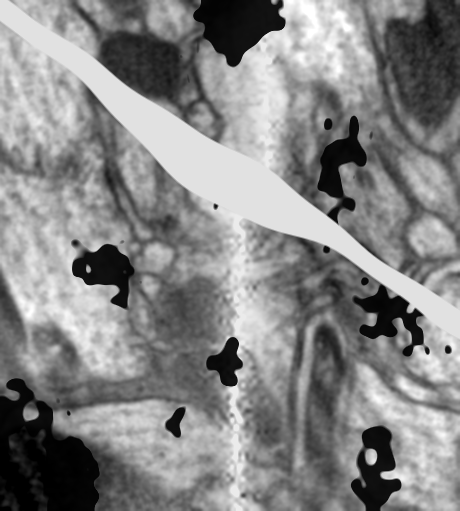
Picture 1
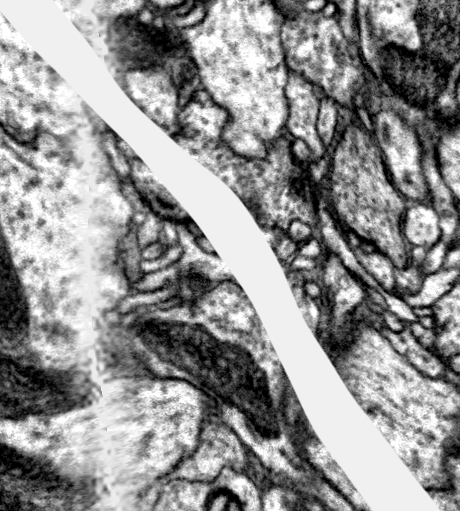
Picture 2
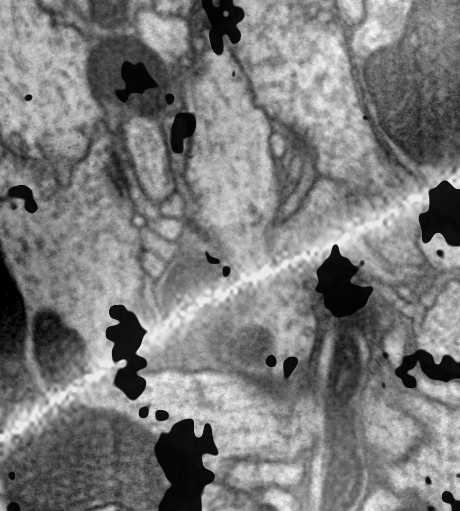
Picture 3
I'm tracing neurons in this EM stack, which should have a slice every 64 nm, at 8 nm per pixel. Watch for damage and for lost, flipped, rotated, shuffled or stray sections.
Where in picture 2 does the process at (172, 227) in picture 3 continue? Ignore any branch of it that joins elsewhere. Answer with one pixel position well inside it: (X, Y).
(147, 233)

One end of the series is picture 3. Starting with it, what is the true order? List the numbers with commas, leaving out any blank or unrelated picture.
3, 1, 2

